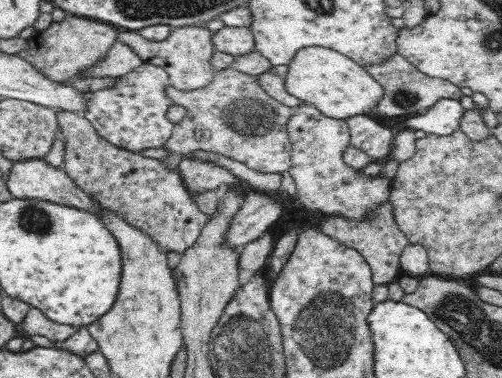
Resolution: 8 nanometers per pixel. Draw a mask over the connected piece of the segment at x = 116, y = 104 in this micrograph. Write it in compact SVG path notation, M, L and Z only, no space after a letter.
M142 64L116 79L111 87L91 92L85 105L84 117L102 138L129 151L161 147L171 137L174 124L167 118L171 98L166 89L170 79L161 67Z

